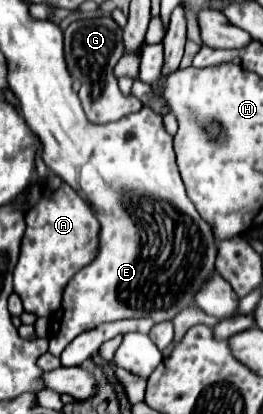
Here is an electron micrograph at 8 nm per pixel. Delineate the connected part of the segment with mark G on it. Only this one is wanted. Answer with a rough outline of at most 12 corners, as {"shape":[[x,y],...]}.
{"shape":[[112,16],[64,30],[66,66],[96,124],[138,112],[114,66],[124,54]]}

